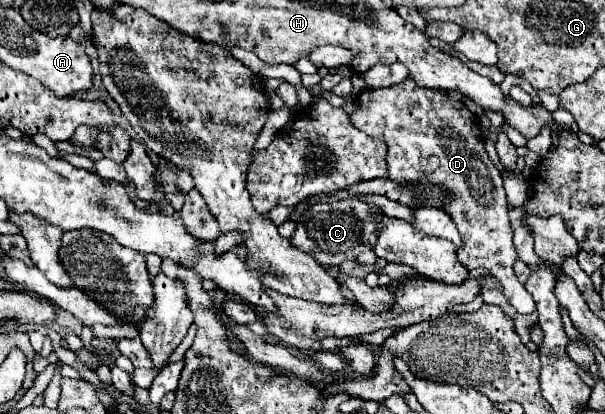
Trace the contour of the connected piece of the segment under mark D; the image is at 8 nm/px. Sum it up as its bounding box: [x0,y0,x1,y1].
[351,77,535,313]

